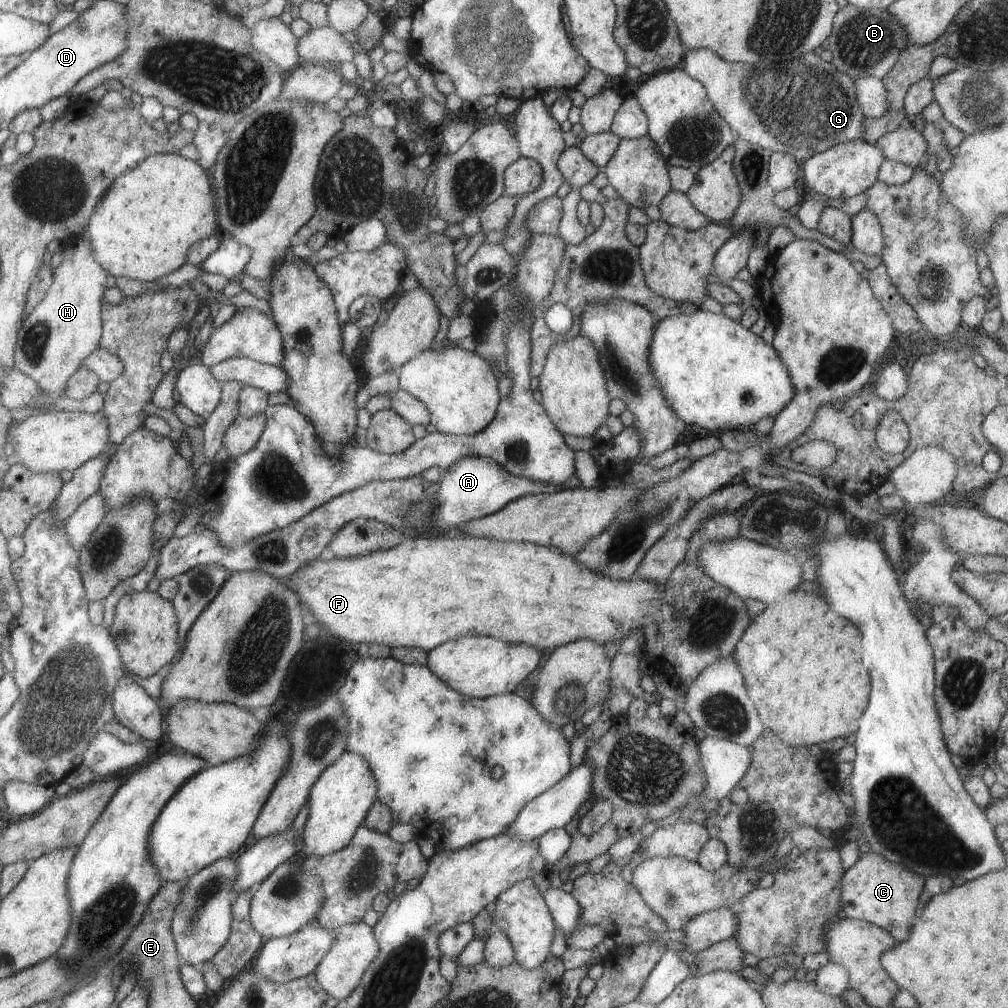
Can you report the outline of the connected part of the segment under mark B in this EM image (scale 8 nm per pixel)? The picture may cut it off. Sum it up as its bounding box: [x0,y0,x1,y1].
[825,5,908,80]

